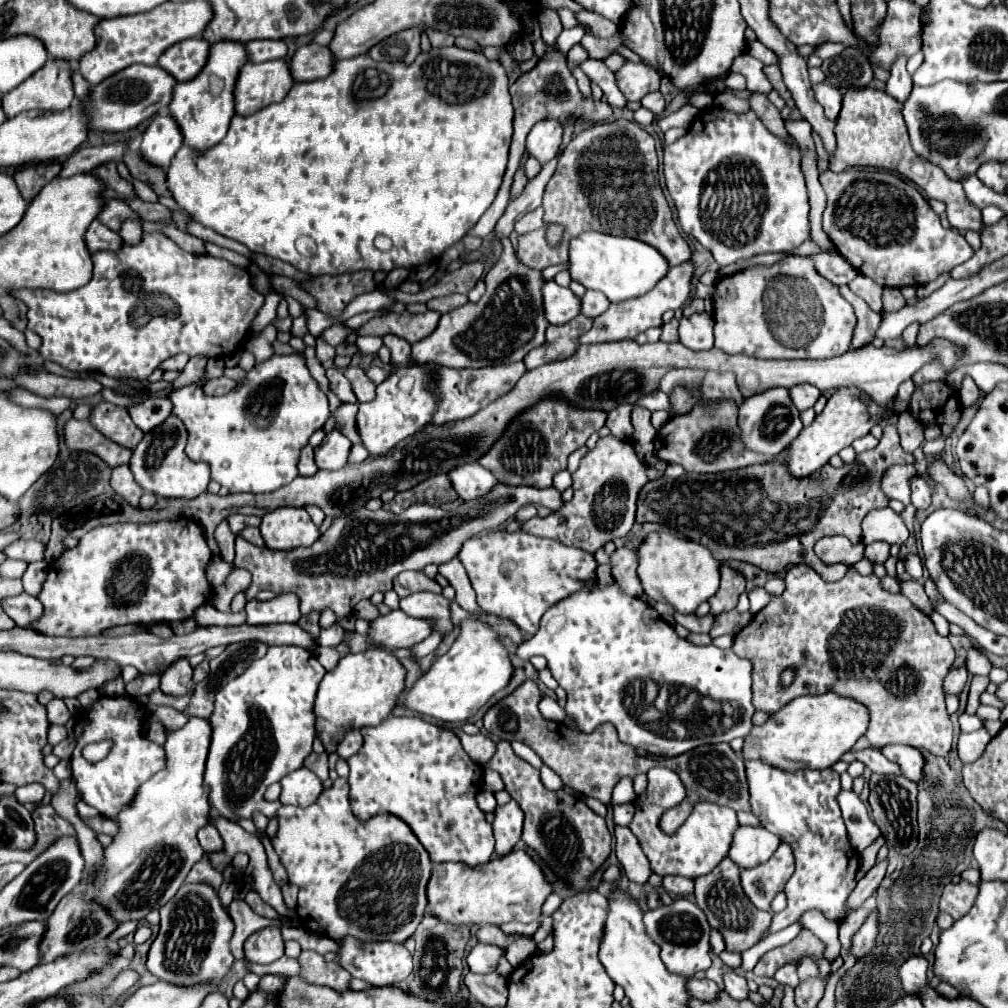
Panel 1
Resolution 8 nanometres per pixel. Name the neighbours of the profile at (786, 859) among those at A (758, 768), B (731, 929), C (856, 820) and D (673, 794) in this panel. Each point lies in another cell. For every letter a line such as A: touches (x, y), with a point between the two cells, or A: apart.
A: touches (793, 861)
B: touches (748, 896)
C: apart
D: apart

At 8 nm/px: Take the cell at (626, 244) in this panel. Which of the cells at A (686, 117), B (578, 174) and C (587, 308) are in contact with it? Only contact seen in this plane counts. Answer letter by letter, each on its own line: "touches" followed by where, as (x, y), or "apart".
A: apart
B: touches (619, 236)
C: touches (602, 293)

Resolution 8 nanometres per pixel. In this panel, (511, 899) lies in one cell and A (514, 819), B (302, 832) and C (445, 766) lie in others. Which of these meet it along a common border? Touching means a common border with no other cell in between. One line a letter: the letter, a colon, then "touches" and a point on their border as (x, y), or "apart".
A: touches (506, 853)
B: touches (426, 886)
C: touches (465, 863)

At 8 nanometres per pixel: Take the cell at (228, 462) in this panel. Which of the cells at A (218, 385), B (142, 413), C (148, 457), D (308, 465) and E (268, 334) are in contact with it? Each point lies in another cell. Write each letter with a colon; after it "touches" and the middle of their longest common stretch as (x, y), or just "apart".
A: touches (217, 395)
B: touches (172, 404)
C: touches (186, 444)
D: touches (298, 459)
E: touches (266, 360)

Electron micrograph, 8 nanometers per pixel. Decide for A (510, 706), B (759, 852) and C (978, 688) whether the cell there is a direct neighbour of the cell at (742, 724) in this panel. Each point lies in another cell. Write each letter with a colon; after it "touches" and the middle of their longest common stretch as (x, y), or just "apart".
A: touches (614, 729)
B: apart
C: apart

